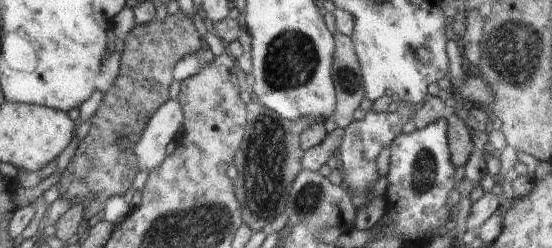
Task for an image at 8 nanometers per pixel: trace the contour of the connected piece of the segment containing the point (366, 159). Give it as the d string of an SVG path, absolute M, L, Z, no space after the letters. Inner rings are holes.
M408 104L400 106L396 112L375 112L370 110L360 121L354 121L349 127L344 128L344 135L340 140L340 162L342 163L343 187L348 192L356 193L366 190L376 178L376 156L382 152L384 146L390 146L396 136L402 132L404 124L410 118Z

